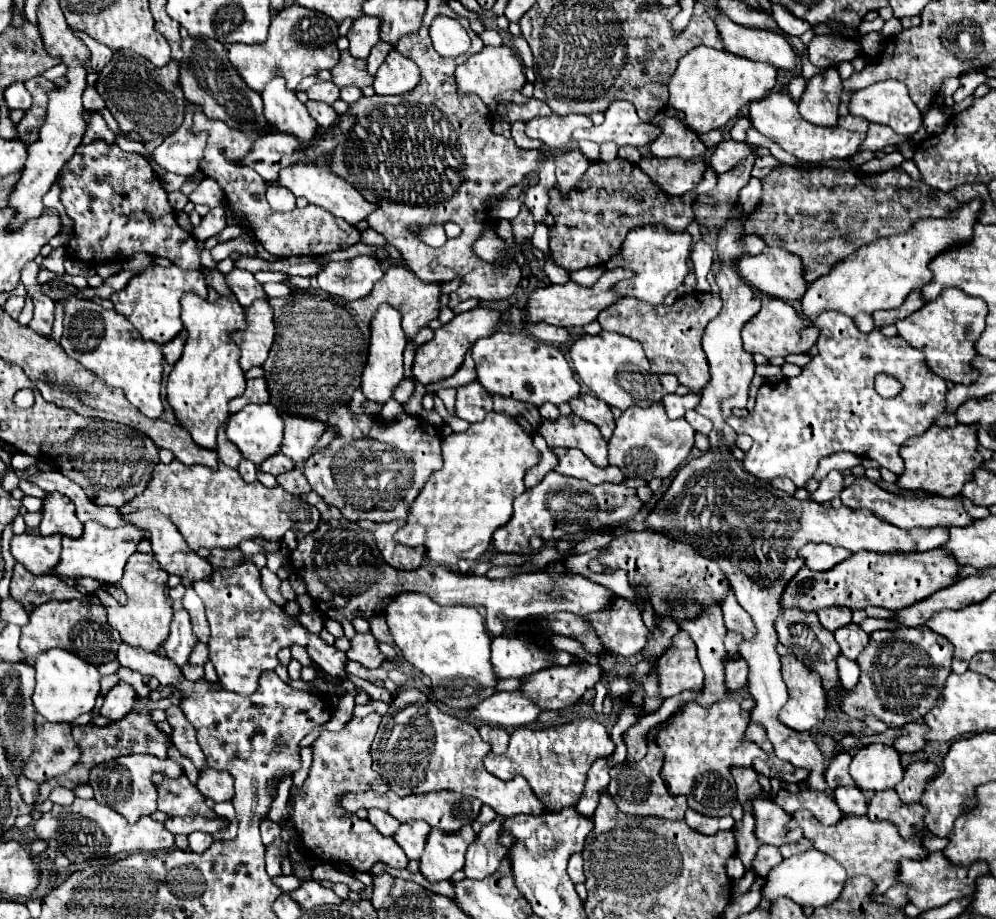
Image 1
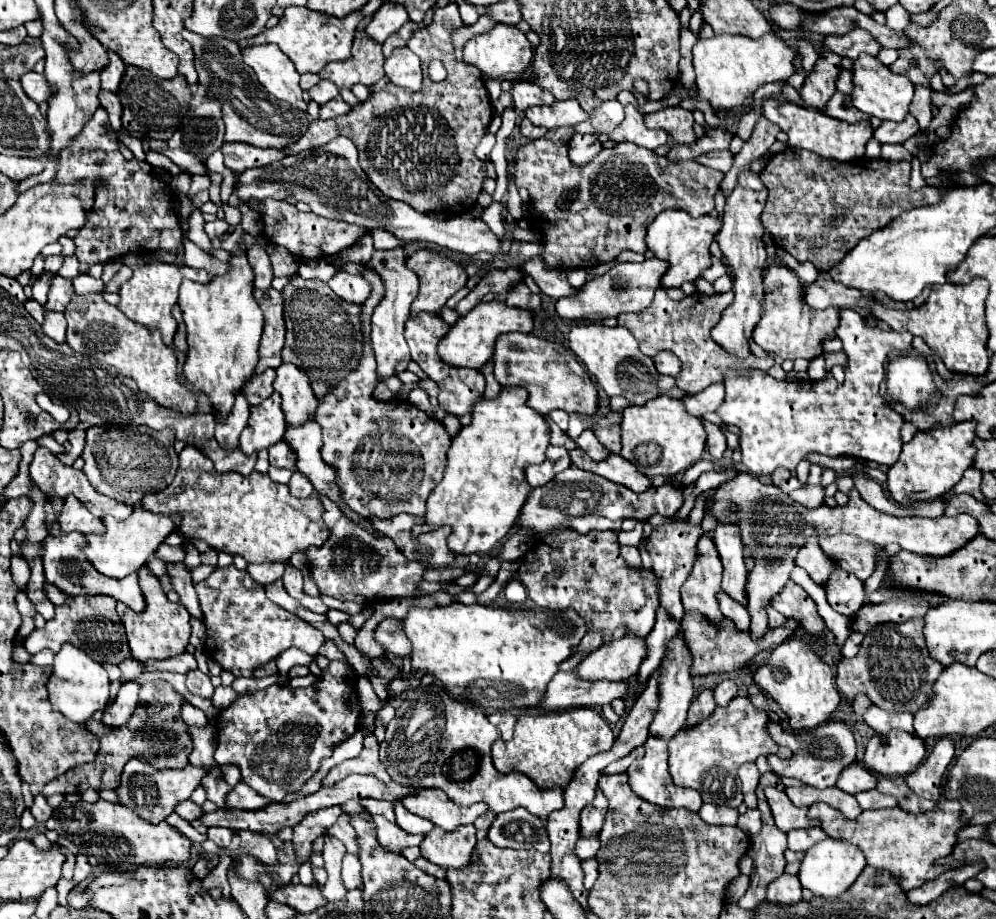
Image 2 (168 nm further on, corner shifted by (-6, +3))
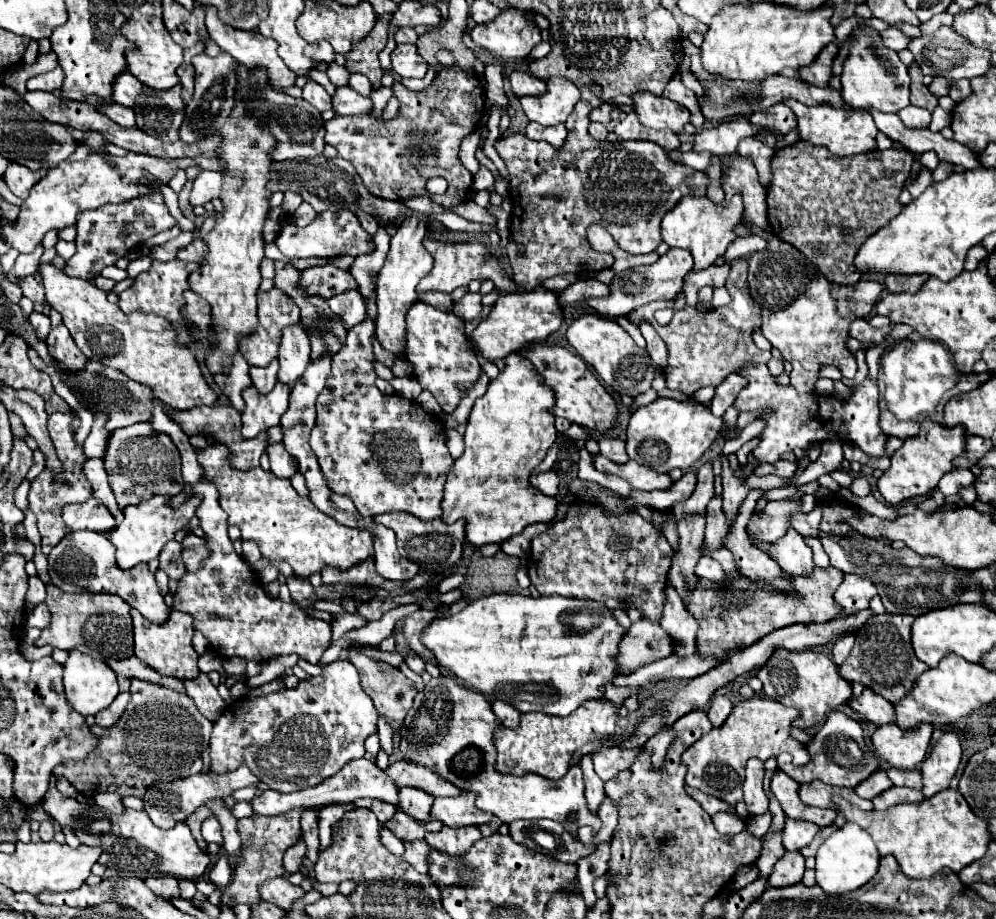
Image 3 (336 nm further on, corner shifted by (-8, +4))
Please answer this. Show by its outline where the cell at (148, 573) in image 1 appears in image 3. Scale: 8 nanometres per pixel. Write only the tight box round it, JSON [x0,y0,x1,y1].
[132,610,200,680]

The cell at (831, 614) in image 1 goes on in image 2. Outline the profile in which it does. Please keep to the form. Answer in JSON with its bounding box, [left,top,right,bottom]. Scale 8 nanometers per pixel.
[826,571,866,615]

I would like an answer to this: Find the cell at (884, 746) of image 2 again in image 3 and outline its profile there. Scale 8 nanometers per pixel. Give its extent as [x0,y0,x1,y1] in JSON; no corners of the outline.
[872,722,932,770]

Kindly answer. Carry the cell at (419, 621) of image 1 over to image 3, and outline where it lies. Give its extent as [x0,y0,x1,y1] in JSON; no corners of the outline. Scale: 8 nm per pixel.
[422,594,638,716]

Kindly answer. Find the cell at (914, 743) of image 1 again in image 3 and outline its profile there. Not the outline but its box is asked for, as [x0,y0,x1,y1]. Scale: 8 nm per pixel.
[848,688,894,726]

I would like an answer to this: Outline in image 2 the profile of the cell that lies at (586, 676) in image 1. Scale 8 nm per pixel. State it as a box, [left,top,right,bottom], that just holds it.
[574,637,646,681]

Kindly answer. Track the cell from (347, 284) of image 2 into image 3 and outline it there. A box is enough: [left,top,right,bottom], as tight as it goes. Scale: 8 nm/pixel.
[328,292,366,330]

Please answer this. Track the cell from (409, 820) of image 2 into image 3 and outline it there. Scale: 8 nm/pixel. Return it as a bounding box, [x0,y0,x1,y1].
[400,786,434,820]

